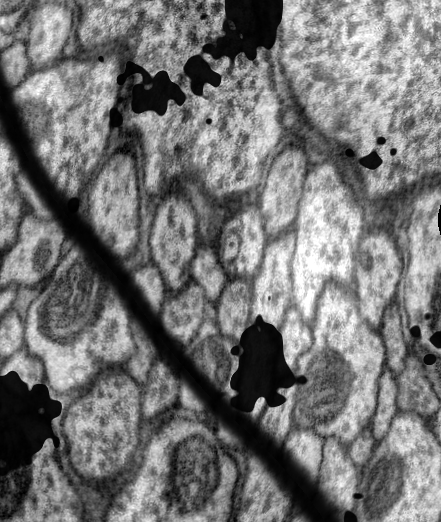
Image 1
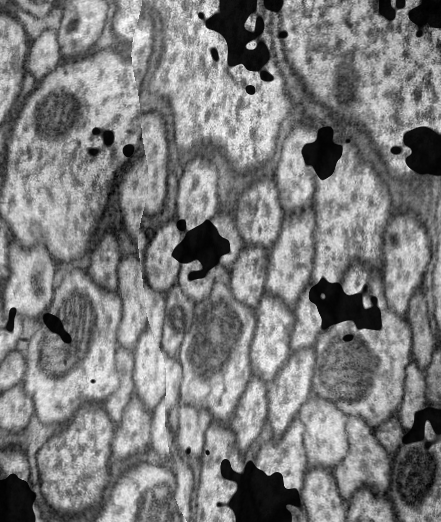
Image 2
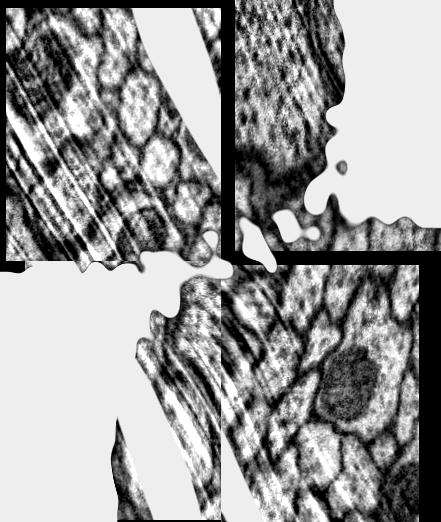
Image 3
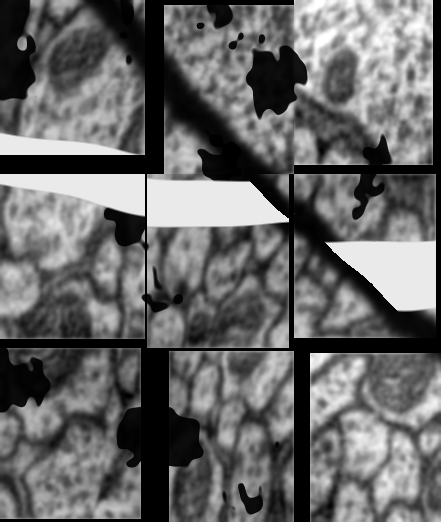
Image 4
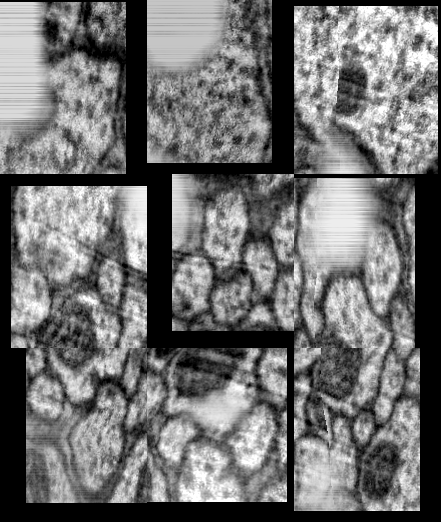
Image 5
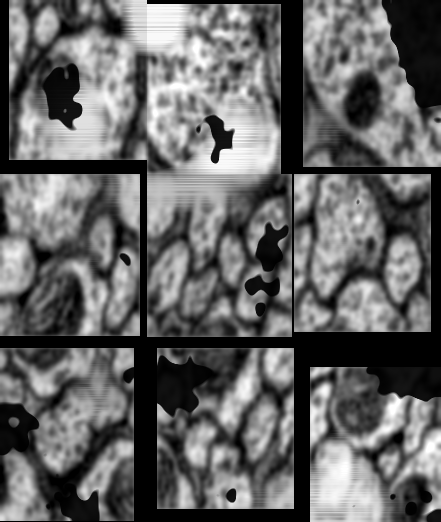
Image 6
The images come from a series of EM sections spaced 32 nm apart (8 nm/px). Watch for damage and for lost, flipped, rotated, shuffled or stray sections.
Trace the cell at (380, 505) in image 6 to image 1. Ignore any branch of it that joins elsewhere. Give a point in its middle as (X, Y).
(337, 489)

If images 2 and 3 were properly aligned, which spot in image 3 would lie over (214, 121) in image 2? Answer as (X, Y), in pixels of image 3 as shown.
(251, 123)

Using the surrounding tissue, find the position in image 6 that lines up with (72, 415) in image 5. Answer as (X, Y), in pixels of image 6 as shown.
(33, 406)

